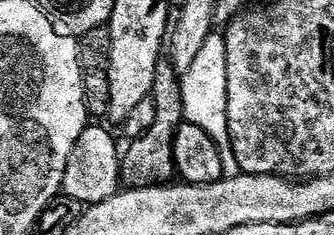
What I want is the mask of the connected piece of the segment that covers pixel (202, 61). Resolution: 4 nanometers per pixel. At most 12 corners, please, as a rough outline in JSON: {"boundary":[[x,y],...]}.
{"boundary":[[211,33],[180,79],[185,122],[230,147],[232,75]]}

